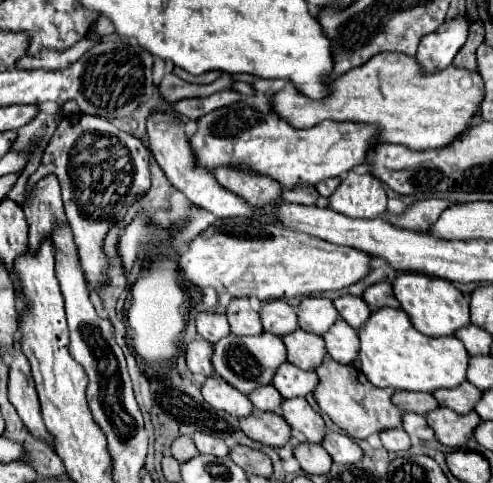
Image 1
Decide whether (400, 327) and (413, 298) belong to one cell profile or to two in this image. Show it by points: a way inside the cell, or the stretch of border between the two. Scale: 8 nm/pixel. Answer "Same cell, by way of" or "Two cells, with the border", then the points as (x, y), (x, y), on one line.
Two cells, with the border (401, 308), (407, 314), (409, 321), (412, 323), (412, 326), (416, 328), (418, 332), (421, 332), (426, 336), (434, 338), (454, 335)

